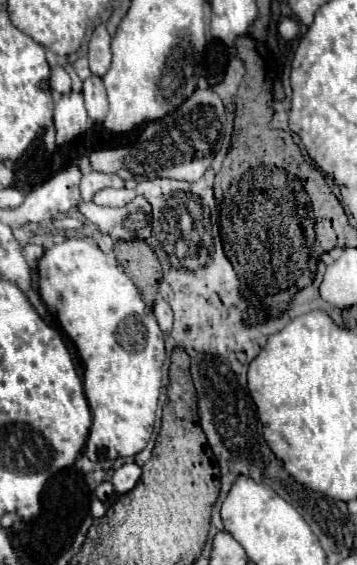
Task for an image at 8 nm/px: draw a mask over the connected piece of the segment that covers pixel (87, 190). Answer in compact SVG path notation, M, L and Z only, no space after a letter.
M91 171L91 173L83 175L83 179L81 179L81 197L83 197L83 201L91 201L93 193L97 193L99 189L105 189L105 187L123 187L123 183L125 181L119 175Z

